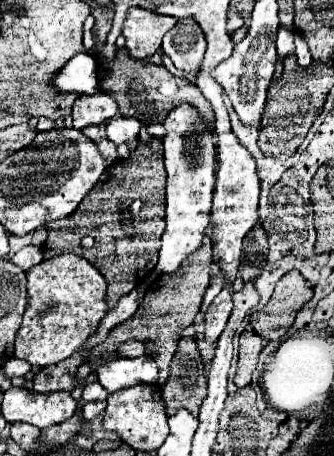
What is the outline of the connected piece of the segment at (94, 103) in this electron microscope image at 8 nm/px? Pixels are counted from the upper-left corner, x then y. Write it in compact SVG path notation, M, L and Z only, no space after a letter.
M98 91L94 95L82 95L76 99L72 107L74 129L84 129L92 123L102 123L106 119L114 119L118 115L118 105L112 95Z

